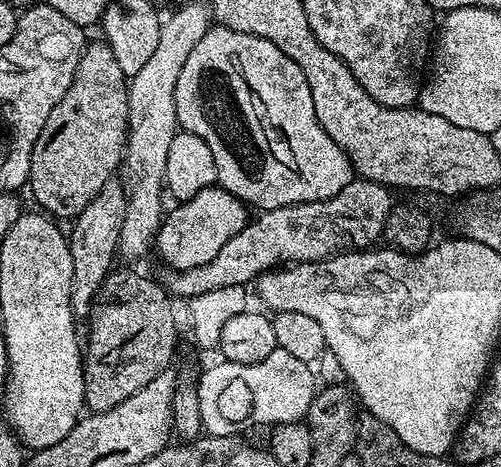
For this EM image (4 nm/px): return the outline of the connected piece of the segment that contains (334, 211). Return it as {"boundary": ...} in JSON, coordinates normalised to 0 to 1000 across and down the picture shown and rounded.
{"boundary":[[[707,379],[685,411],[643,433],[523,450],[491,475],[475,501],[461,505],[445,531],[437,531],[437,548],[429,548],[429,557],[379,578],[337,578],[325,610],[347,640],[375,642],[405,634],[405,625],[429,625],[429,617],[495,615],[531,578],[559,565],[639,561],[643,552],[661,552],[699,531],[743,529],[750,520],[745,516],[766,503],[768,473],[788,439],[784,415],[774,398]]]}

